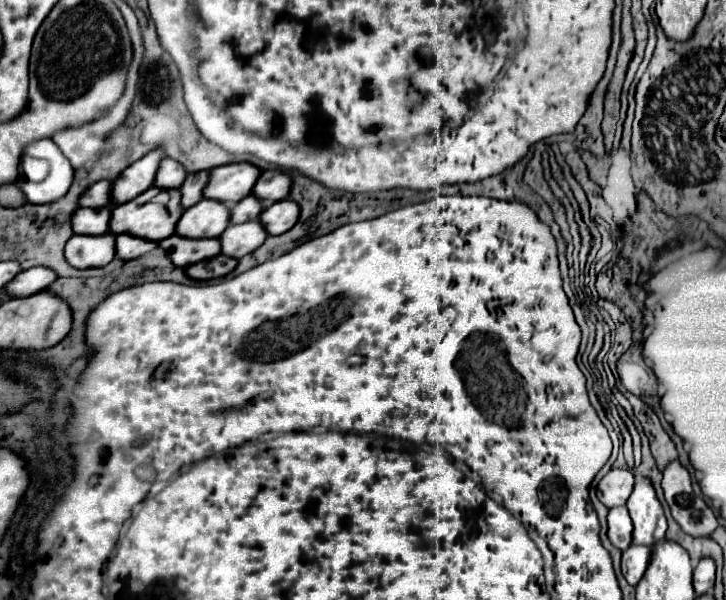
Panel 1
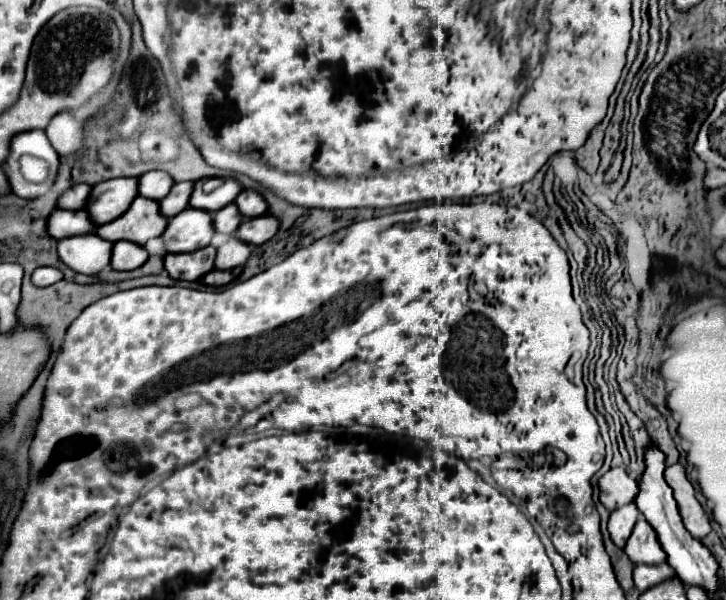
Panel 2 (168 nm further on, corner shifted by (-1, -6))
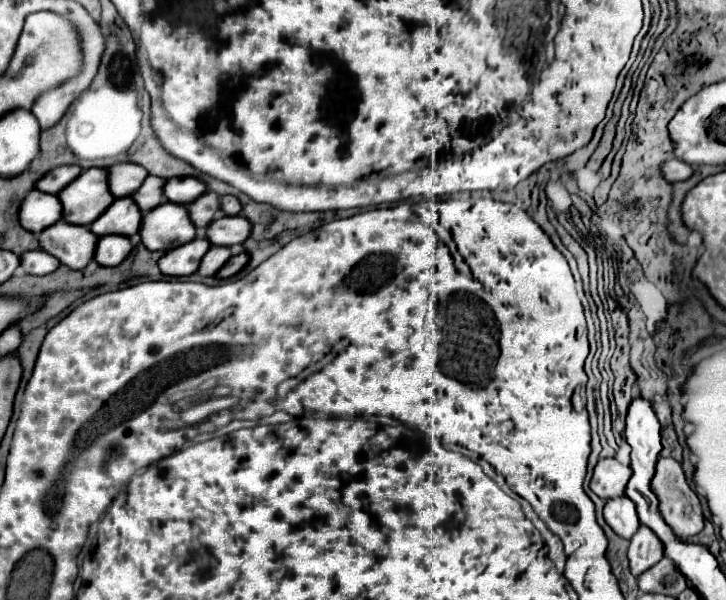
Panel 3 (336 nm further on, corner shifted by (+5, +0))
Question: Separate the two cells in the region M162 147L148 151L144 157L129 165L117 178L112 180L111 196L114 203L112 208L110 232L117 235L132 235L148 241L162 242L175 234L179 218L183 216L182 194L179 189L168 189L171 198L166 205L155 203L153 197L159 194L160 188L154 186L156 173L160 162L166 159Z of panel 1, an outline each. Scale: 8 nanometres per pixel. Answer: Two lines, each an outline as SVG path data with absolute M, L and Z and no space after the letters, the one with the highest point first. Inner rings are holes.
M162 147L148 151L144 157L129 165L117 178L112 180L111 196L114 206L131 201L135 196L154 187L160 162L166 159Z
M154 186L147 191L135 196L135 199L120 203L112 208L110 232L117 235L132 235L132 237L144 238L148 241L162 242L167 237L175 234L179 218L183 216L182 194L179 189L168 189L171 198L166 205L155 203L153 197L159 194L160 188Z

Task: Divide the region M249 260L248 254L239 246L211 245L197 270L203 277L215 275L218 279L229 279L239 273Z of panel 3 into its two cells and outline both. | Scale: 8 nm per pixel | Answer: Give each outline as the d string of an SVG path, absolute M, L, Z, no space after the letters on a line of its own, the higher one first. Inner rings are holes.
M211 245L206 255L202 257L202 262L197 272L203 277L213 276L225 263L227 263L227 261L241 251L242 245L230 247Z
M241 251L239 254L234 255L234 257L227 261L227 263L225 263L225 265L216 272L215 276L218 279L229 279L239 273L239 271L246 266L248 260L248 254Z

